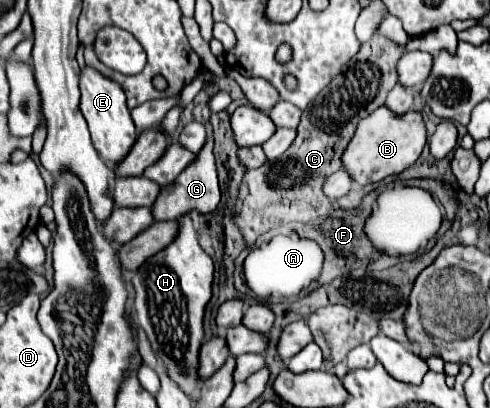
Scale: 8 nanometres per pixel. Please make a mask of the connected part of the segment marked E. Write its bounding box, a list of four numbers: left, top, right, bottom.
[80,66,138,164]

